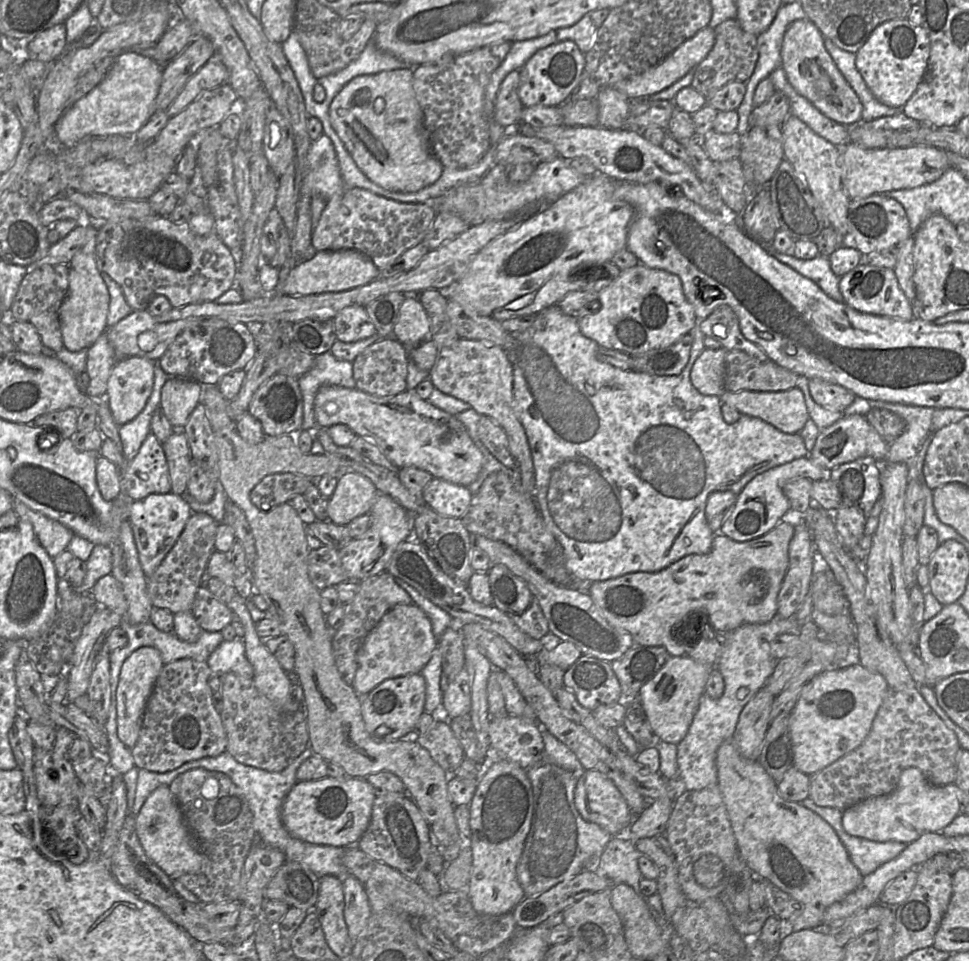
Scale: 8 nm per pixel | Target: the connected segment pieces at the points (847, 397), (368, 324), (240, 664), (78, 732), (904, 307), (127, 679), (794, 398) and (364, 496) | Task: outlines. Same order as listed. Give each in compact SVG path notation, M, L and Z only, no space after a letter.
M819 378L810 379L809 390L813 400L830 411L843 412L856 398L847 388Z
M348 306L340 310L334 318L336 340L356 342L376 334L375 326L370 320L366 307Z
M242 639L231 641L223 640L211 653L207 660L212 674L221 676L228 672L234 672L247 678L253 678L253 667L245 653L245 645Z
M46 694L46 703L48 714L56 727L65 727L73 733L74 737L86 739L92 747L92 755L96 758L106 759L109 741L104 726L99 725L73 704L49 702L48 694Z
M868 263L859 264L849 271L839 280L839 290L843 297L843 302L851 308L866 314L878 315L909 321L915 317L913 304L906 298L905 294L899 287L894 269L873 266Z
M141 647L121 667L116 689L117 735L128 749L133 748L137 742L147 701L163 666L159 650L154 647Z
M797 387L776 392L725 390L720 400L741 414L760 418L784 433L798 434L810 419L804 394Z
M339 474L335 491L328 499L328 521L346 526L354 518L368 514L378 494L374 484L362 474Z

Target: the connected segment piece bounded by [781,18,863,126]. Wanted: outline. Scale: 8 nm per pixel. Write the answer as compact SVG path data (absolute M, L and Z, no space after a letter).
M808 18L787 28L781 49L782 68L793 88L829 119L844 126L862 121L862 104L824 45L824 35Z

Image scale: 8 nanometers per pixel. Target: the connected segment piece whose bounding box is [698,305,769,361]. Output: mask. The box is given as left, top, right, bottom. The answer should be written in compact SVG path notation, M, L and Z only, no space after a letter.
M728 305L717 307L707 318L699 321L698 326L703 335L719 341L726 351L744 351L760 361L769 359L758 345L743 336L738 318Z

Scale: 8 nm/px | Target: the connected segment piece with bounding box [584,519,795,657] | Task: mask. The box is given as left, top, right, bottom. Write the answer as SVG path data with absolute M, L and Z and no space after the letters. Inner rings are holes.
M790 519L783 521L781 520L774 529L765 535L745 542L734 541L722 533L715 533L712 549L708 554L687 555L657 572L633 572L606 581L591 582L587 584L587 587L584 590L586 590L591 596L599 612L611 625L617 628L622 628L631 634L634 640L634 646L662 646L666 648L670 656L688 656L688 650L698 645L700 639L702 638L700 629L703 632L707 631L707 629L704 627L704 624L708 622L712 626L713 630L717 633L727 633L744 624L767 623L776 616L777 597L789 566L789 545L794 533L795 525L790 522ZM683 641L689 641L693 643L690 643L690 646L687 646Z

